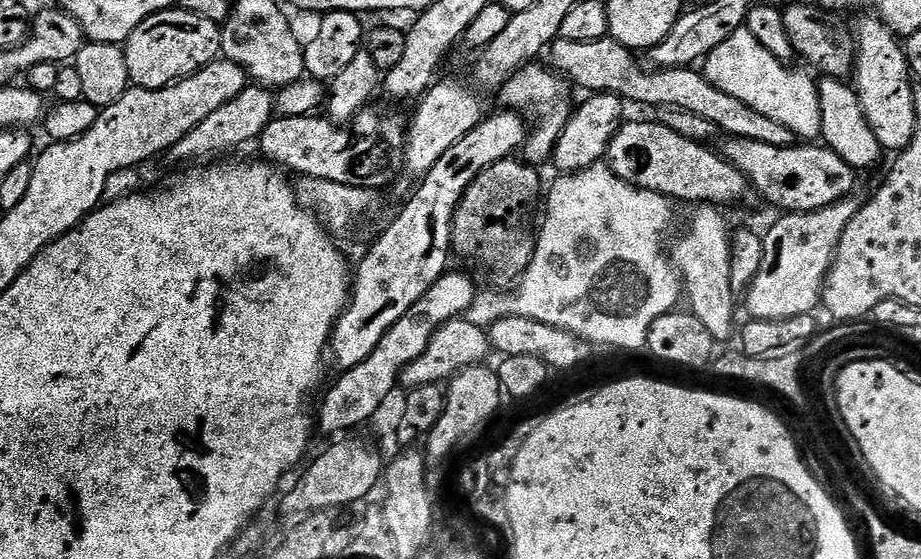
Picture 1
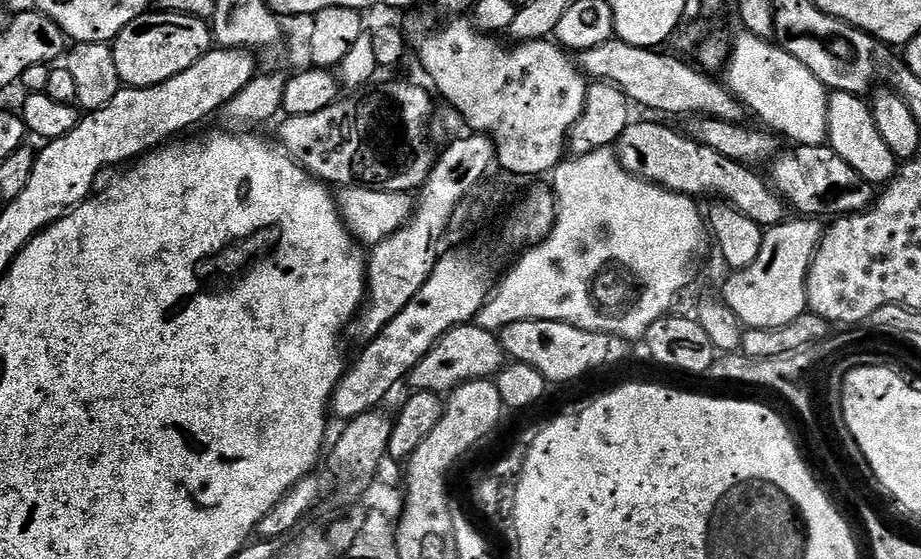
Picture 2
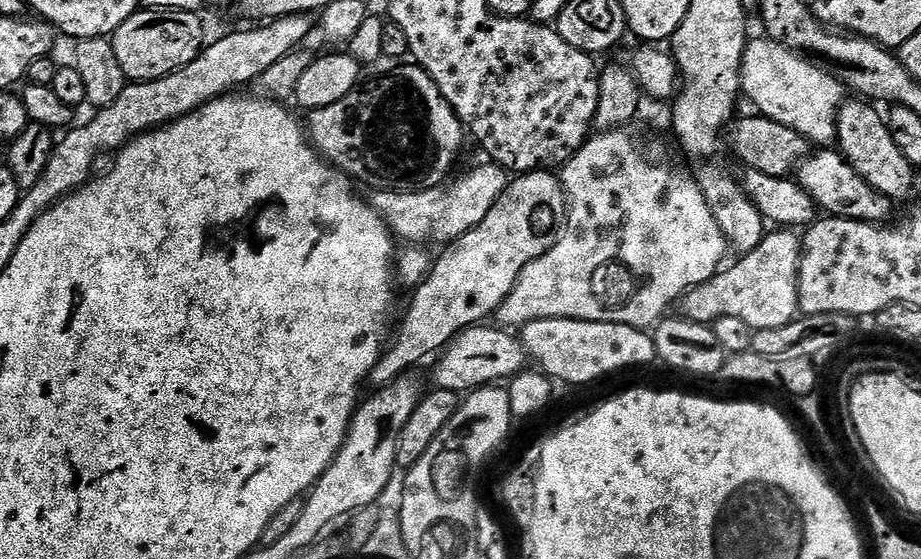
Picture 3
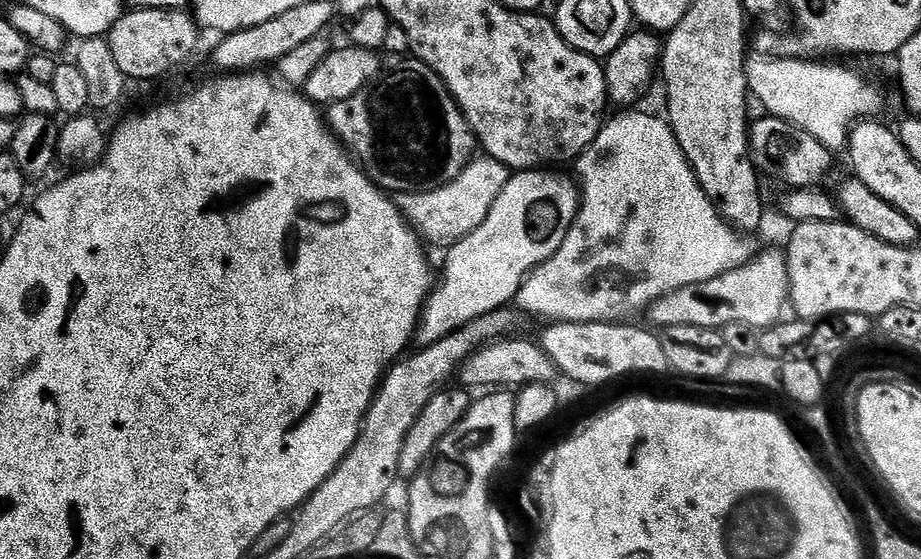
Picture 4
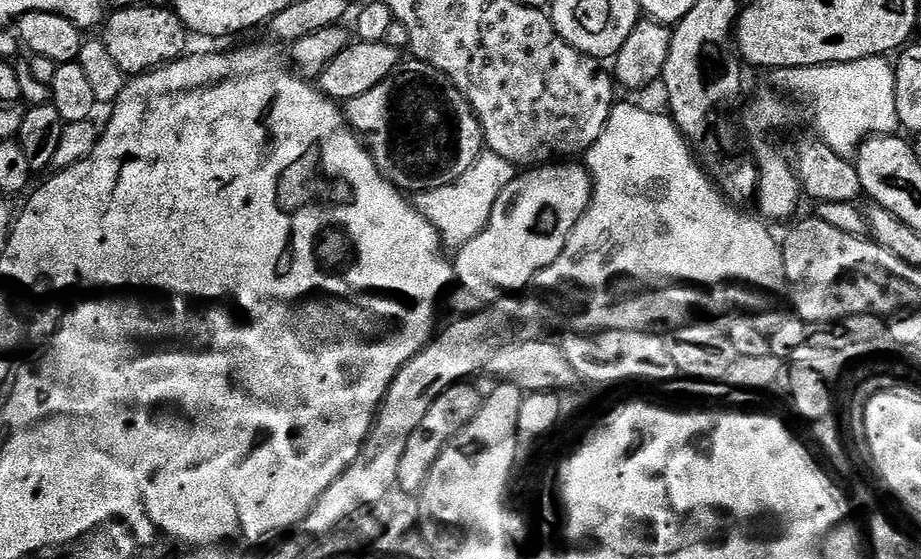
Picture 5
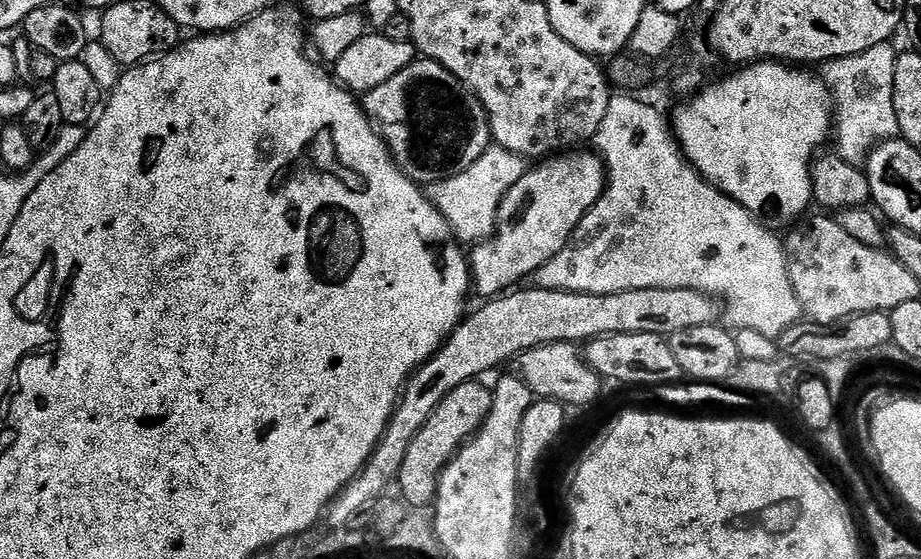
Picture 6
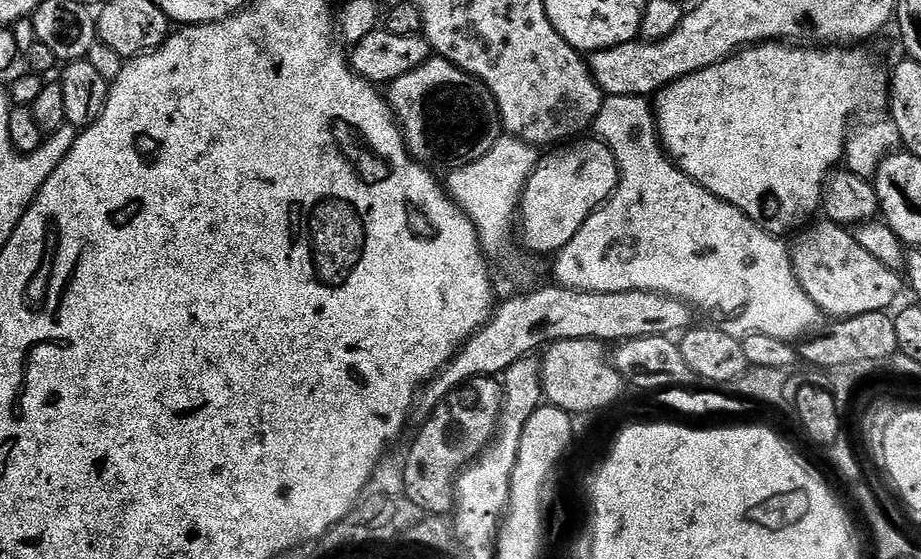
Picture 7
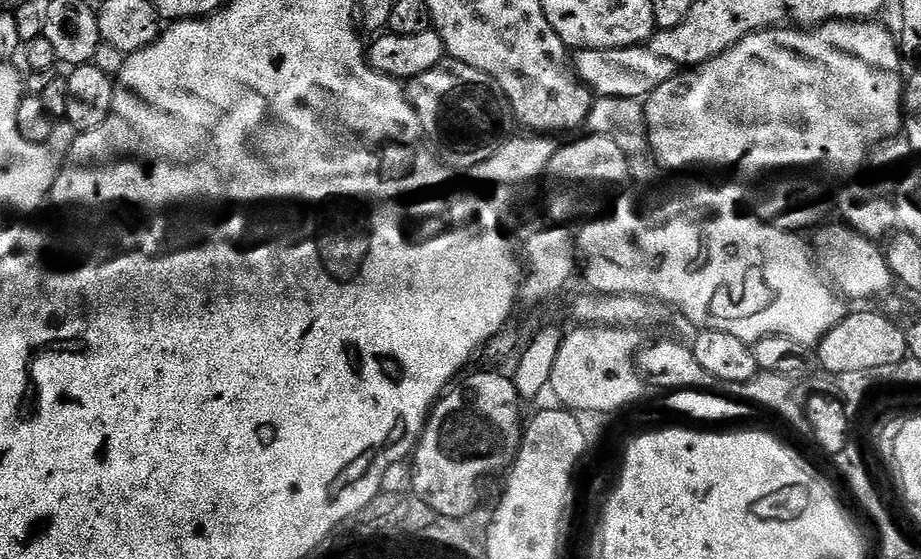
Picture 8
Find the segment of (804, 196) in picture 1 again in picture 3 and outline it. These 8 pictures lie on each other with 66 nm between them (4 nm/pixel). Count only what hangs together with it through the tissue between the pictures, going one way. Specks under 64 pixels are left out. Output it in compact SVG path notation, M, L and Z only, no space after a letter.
M813 151L800 161L794 176L802 190L810 194L817 209L829 217L861 220L867 224L887 225L889 223L888 215L894 208L894 202L886 194L874 190L874 186L870 186L870 182L866 182L866 178L862 178L858 170L854 170L854 166L849 164L839 151Z

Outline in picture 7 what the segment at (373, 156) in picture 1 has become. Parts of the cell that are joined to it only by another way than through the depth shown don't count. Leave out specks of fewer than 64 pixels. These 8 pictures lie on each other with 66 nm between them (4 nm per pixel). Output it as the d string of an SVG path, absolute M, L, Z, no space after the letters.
M430 58L418 70L402 74L387 89L386 100L404 133L412 159L432 170L451 170L478 162L502 135L500 111L494 97L479 80L449 60Z

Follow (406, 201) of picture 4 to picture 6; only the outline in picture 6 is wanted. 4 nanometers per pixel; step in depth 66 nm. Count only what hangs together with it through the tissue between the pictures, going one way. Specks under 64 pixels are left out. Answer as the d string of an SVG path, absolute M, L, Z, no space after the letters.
M490 146L466 170L454 174L437 184L427 185L426 195L452 227L453 237L461 245L472 246L483 242L496 230L496 215L502 198L521 180L526 171L525 157L499 146Z

